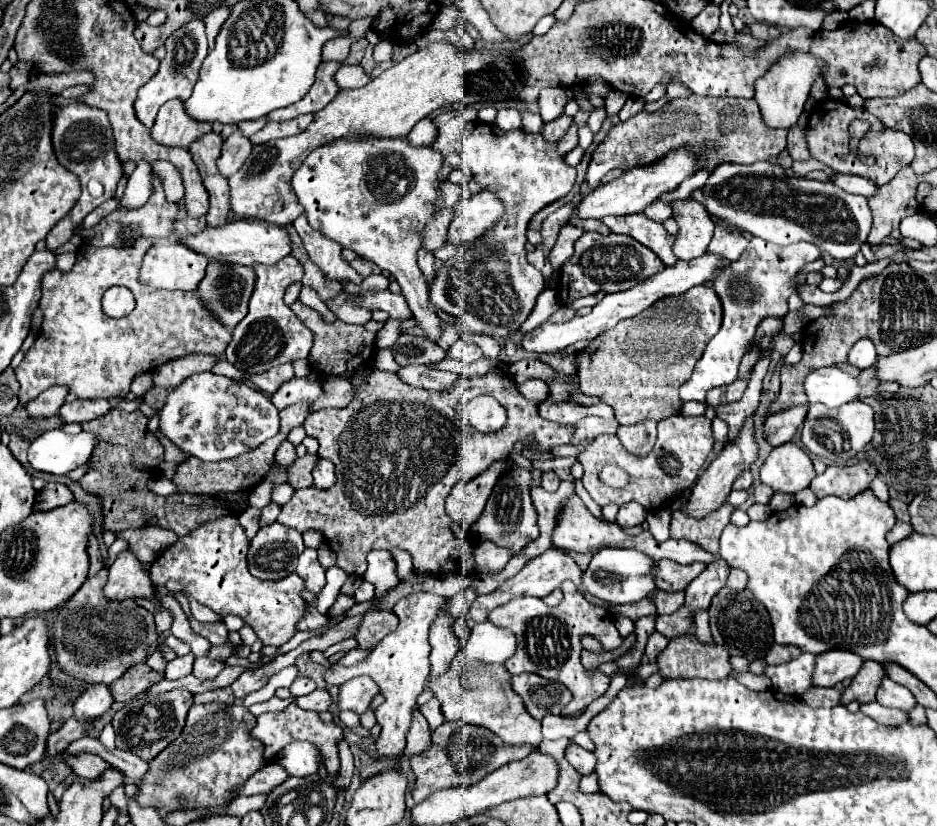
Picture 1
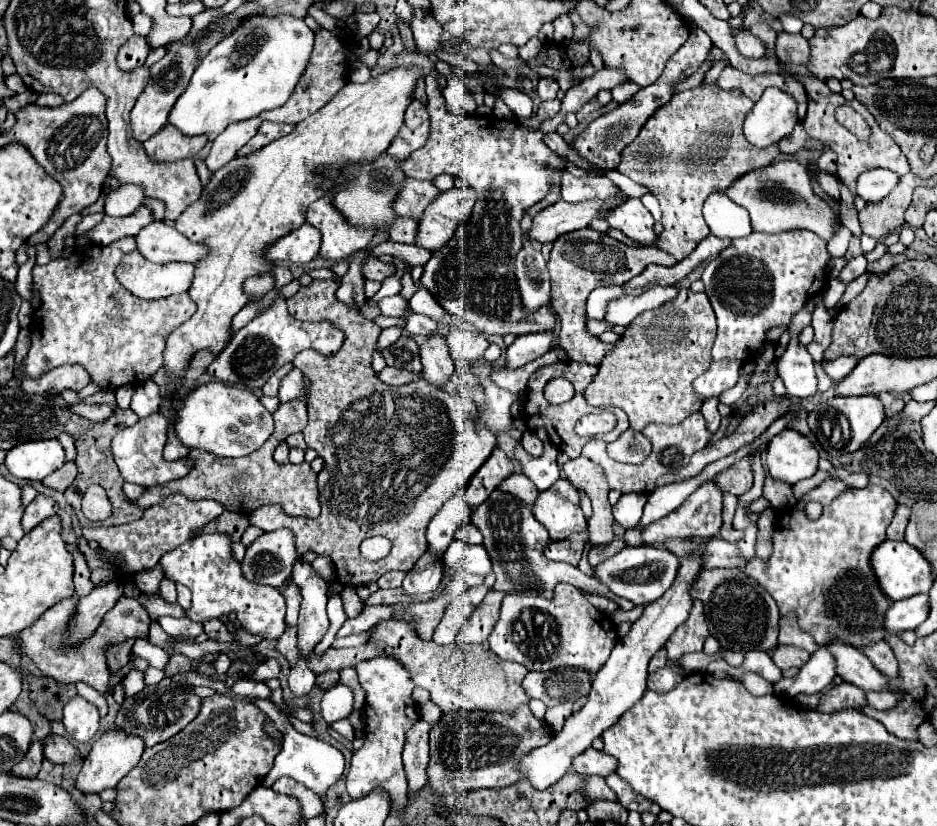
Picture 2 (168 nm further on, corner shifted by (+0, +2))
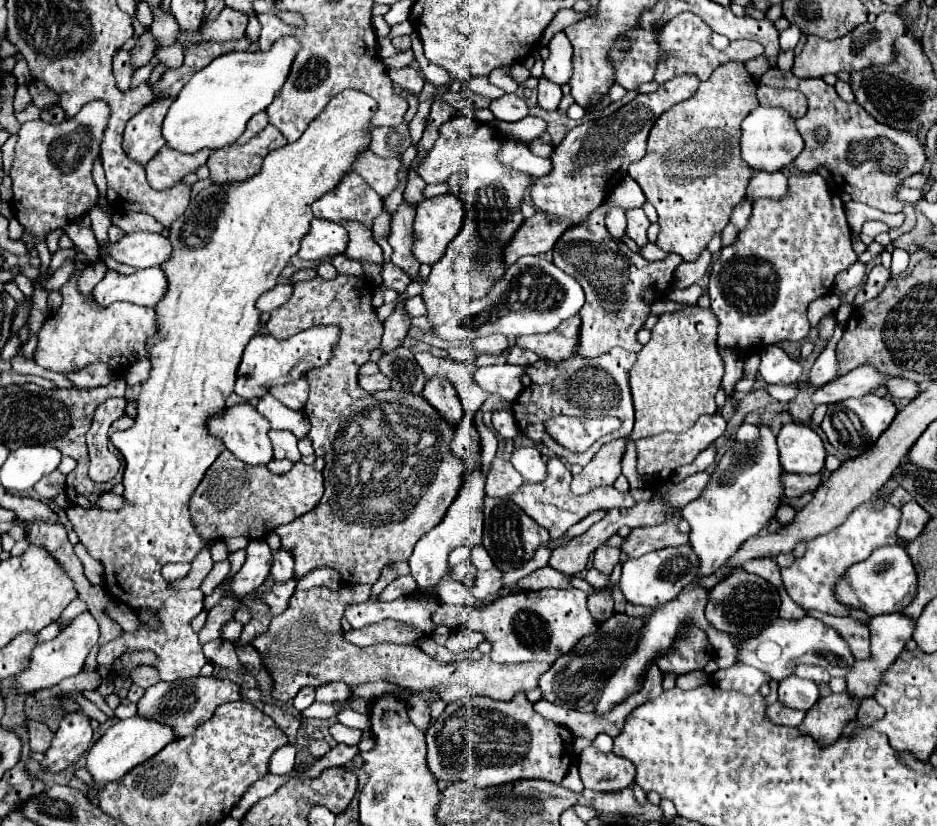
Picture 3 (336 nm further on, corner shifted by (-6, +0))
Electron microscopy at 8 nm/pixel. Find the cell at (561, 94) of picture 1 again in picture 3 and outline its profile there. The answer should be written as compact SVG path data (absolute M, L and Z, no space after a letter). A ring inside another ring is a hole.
M559 32L559 34L553 36L553 40L549 42L547 48L549 48L549 58L543 64L543 74L551 82L563 86L563 84L569 82L571 72L573 72L571 42L567 40L567 36L563 32Z

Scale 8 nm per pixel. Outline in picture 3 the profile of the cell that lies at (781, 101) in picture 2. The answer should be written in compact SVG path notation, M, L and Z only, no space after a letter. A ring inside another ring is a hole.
M755 108L741 122L741 158L747 166L761 172L775 172L791 164L803 150L803 138L795 130L795 120L783 108Z

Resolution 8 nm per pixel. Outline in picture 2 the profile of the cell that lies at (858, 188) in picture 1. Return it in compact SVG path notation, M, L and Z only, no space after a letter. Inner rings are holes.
M889 170L863 172L857 178L857 196L861 196L867 202L879 202L895 188L897 182L899 182L899 176Z

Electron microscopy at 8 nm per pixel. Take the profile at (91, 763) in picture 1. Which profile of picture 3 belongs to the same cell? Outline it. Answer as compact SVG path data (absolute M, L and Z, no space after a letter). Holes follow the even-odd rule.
M27 720L27 732L29 732L29 748L37 752L45 752L47 746L51 744L53 732L45 724L35 720Z

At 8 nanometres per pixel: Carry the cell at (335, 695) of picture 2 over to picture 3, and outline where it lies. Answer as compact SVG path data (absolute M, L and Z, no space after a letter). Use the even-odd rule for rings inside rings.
M349 708L341 710L337 718L343 726L349 726L349 728L357 728L357 730L369 730L371 728L371 720L367 714L359 714L359 712L353 712Z

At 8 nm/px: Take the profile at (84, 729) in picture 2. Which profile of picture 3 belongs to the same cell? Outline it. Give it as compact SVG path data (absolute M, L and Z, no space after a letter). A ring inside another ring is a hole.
M83 712L65 714L59 730L51 740L49 750L45 752L41 768L55 774L77 764L79 758L87 752L91 738L93 738L93 730L89 718Z

